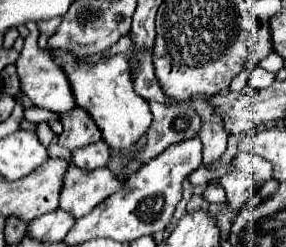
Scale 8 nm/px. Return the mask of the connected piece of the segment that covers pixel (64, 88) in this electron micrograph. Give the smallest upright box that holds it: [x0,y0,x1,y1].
[16,22,76,112]

